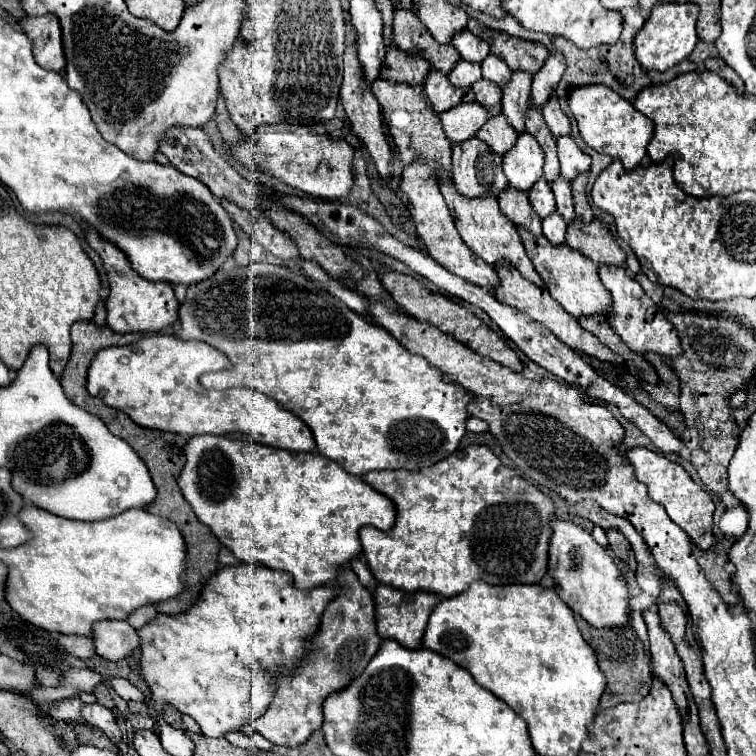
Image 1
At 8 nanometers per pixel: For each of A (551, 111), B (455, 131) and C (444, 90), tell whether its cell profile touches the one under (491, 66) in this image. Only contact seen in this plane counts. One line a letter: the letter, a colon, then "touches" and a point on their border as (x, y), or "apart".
A: apart
B: apart
C: apart

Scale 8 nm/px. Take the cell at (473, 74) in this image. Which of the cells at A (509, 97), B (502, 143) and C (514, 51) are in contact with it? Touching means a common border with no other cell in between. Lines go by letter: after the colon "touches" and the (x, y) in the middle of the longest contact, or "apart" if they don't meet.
A: apart
B: apart
C: apart

